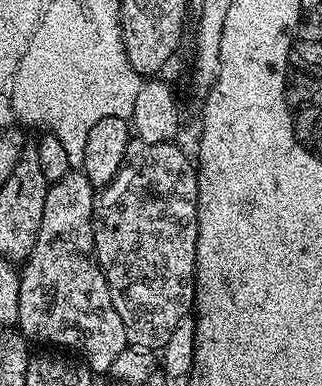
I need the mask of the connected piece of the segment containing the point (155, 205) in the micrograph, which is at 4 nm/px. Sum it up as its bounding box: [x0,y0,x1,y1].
[94,139,198,349]

